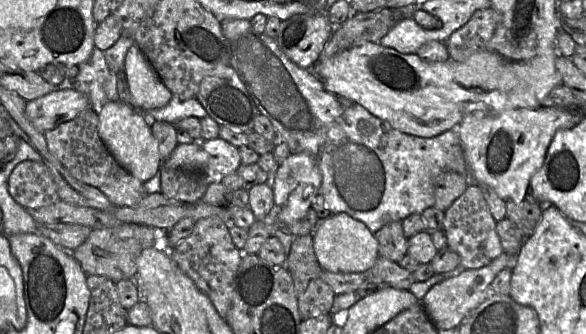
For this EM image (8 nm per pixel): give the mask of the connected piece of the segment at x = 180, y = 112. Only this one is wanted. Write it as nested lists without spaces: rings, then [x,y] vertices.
[[[173,95],[167,105],[161,108],[146,111],[155,121],[164,121],[175,124],[187,117],[202,119],[208,116],[207,111],[196,99],[182,99]]]

